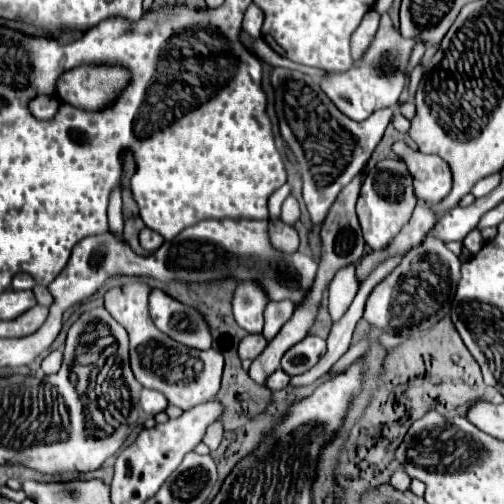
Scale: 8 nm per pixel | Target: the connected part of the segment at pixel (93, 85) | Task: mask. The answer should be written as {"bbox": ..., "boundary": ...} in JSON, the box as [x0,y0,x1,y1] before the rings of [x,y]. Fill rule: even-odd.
{"bbox":[57,64,131,112],"boundary":[[[83,64],[81,68],[71,68],[69,76],[71,78],[57,80],[59,98],[75,108],[87,108],[91,112],[115,104],[121,92],[131,84],[129,70],[121,66]]]}

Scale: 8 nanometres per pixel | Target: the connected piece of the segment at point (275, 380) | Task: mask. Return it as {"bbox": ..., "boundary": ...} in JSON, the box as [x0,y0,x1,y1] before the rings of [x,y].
{"bbox":[267,370,289,390],"boundary":[[[277,370],[271,378],[267,378],[267,388],[269,390],[281,390],[281,388],[285,388],[289,384],[289,376],[283,372],[283,370]]]}

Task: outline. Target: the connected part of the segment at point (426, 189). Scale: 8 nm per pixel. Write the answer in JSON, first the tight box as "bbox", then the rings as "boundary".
{"bbox":[393,142,451,204],"boundary":[[[395,142],[393,150],[405,160],[407,168],[411,168],[415,192],[419,200],[427,200],[429,204],[439,204],[451,192],[451,168],[441,156],[427,156],[421,152],[409,150],[403,142]]]}

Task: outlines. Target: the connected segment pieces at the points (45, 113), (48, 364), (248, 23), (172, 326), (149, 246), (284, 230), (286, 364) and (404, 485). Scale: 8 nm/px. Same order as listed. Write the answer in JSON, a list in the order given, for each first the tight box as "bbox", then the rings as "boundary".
[{"bbox":[29,102,57,120],"boundary":[[[31,102],[29,110],[39,120],[51,120],[57,114],[57,104],[53,104],[53,102]]]},{"bbox":[41,350,63,374],"boundary":[[[53,350],[41,364],[43,372],[45,374],[57,374],[59,368],[61,368],[61,362],[63,362],[63,352],[61,350]]]},{"bbox":[243,4,263,38],"boundary":[[[251,4],[249,8],[247,8],[247,12],[245,12],[245,20],[243,20],[243,30],[251,36],[251,38],[259,38],[259,34],[261,34],[261,26],[263,26],[263,12],[255,6],[255,4]]]},{"bbox":[149,290,211,350],"boundary":[[[161,290],[149,294],[149,306],[153,324],[169,338],[197,350],[207,350],[211,346],[209,328],[193,308],[183,306]]]},{"bbox":[139,228,163,252],"boundary":[[[145,228],[145,230],[139,234],[139,242],[141,242],[141,246],[143,246],[145,250],[153,252],[153,250],[157,250],[157,248],[163,244],[163,236],[159,236],[157,232],[151,232],[149,228]]]},{"bbox":[269,220,299,252],"boundary":[[[281,220],[269,222],[269,236],[271,236],[271,242],[275,244],[275,248],[283,248],[283,252],[295,252],[299,248],[297,230]]]},{"bbox":[281,336,327,376],"boundary":[[[307,336],[305,340],[301,340],[299,344],[295,344],[293,348],[289,348],[281,360],[281,368],[289,374],[289,376],[297,376],[303,374],[307,370],[311,370],[319,358],[327,352],[325,340],[319,336]]]},{"bbox":[391,470,411,490],"boundary":[[[401,470],[391,476],[391,486],[397,490],[409,490],[409,484],[411,484],[411,478]]]}]

